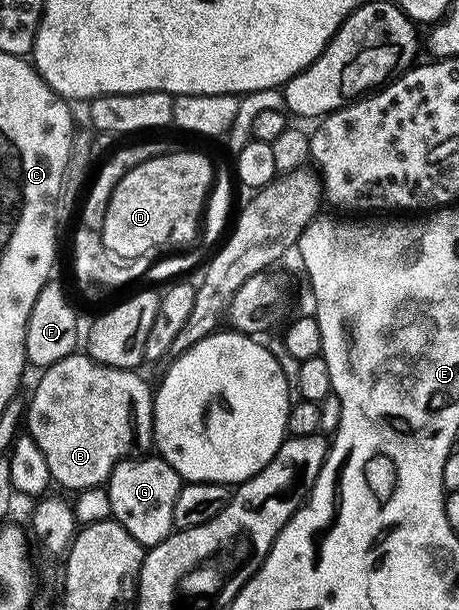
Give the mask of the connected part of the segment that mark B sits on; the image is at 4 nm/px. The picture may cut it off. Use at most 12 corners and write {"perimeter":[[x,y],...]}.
{"perimeter":[[74,351],[41,369],[25,431],[77,494],[154,443],[142,376]]}

